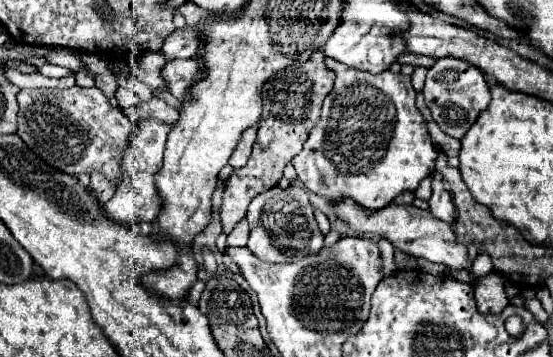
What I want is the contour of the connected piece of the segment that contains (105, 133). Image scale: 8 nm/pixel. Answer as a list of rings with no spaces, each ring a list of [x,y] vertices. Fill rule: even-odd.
[[[98,88],[20,90],[18,104],[16,134],[40,160],[70,176],[100,172],[114,186],[120,186],[122,160],[134,132],[134,122],[120,108],[112,108]]]

